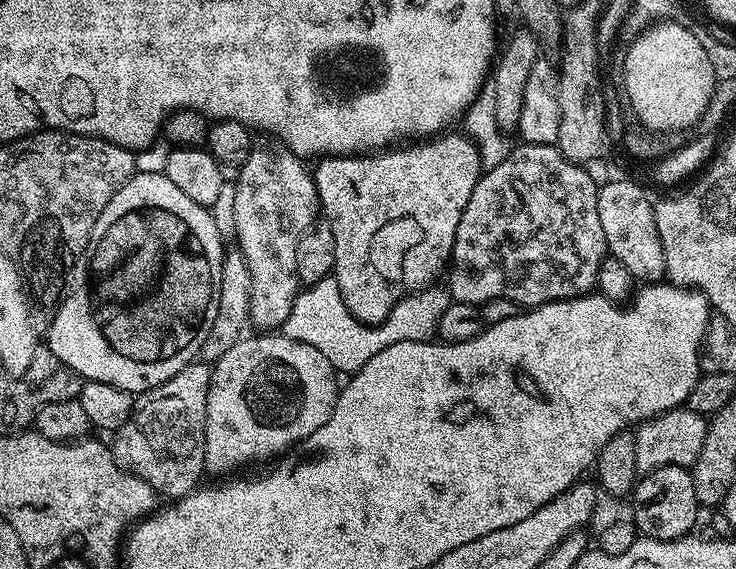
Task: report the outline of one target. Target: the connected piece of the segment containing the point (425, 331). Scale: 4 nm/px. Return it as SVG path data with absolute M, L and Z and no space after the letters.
M331 275L316 284L307 285L297 295L282 325L282 332L298 342L306 342L306 346L314 346L314 350L318 350L318 354L322 354L322 358L326 358L326 362L330 362L337 373L351 374L366 366L366 362L370 362L374 354L386 350L386 346L394 346L394 342L431 341L436 336L436 327L442 314L446 314L449 303L447 287L429 286L421 292L403 296L381 324L364 324L356 320L350 310L346 310L336 277Z

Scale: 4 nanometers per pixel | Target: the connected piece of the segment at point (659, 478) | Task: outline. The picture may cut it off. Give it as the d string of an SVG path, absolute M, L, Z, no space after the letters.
M664 465L637 479L632 500L631 519L637 533L650 540L677 540L689 535L696 524L696 491L691 471L682 465Z

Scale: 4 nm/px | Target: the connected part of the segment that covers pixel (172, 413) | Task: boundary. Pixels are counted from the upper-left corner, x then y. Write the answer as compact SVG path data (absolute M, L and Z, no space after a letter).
M193 362L174 378L170 378L162 386L152 388L149 392L143 393L144 400L135 405L130 419L117 428L110 447L112 456L130 474L142 478L161 497L169 501L179 500L180 497L190 494L201 483L200 475L205 475L204 467L204 443L206 442L206 394L210 390L210 378L212 368L204 362Z

